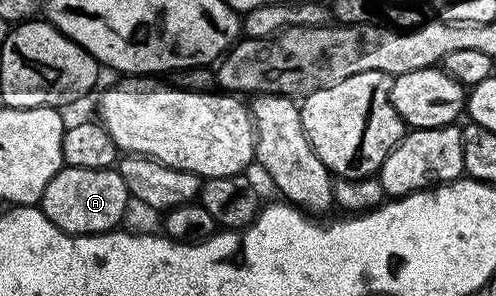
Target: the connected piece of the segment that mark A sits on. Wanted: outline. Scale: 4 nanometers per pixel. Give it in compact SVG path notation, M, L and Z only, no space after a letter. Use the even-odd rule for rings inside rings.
M65 166L50 180L39 203L46 217L62 232L72 236L98 235L116 229L128 206L131 195L118 169L86 170Z

